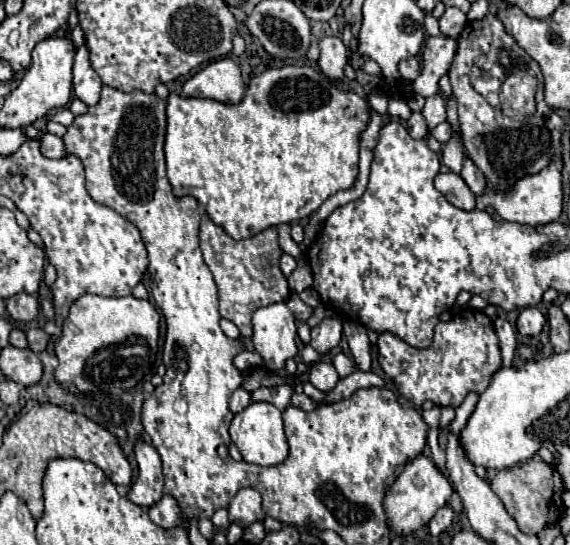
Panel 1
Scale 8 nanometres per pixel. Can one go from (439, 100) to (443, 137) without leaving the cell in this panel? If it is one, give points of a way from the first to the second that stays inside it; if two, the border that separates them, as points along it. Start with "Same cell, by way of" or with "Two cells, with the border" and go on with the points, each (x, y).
Two cells, with the border (430, 131), (434, 129), (434, 127), (437, 127), (440, 123), (447, 121)

